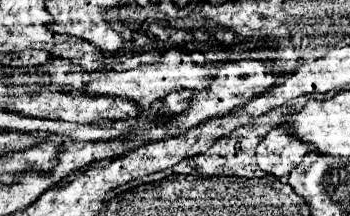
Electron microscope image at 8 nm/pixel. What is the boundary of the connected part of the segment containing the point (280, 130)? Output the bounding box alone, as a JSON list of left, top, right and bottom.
[255,127,311,181]

